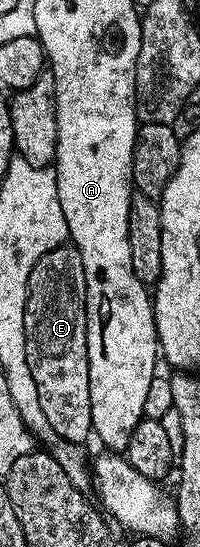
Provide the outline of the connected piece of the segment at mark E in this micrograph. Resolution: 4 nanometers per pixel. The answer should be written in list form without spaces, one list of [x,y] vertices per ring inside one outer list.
[[[64,244],[45,252],[27,281],[25,304],[25,352],[33,381],[37,384],[37,396],[41,400],[41,412],[49,420],[49,428],[72,444],[80,444],[92,437],[91,405],[89,404],[89,360],[87,359],[87,285],[85,264],[81,264],[81,252],[74,244]]]

